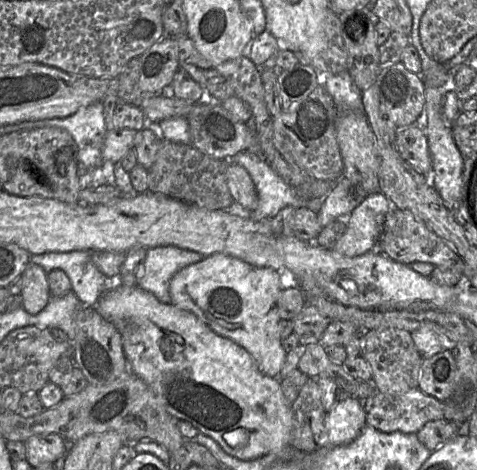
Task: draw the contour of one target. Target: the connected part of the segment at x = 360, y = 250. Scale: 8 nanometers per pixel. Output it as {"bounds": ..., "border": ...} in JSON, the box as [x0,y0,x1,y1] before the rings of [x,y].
{"bounds":[333,192,391,257],"border":[[[381,192],[367,195],[351,212],[348,229],[333,250],[345,257],[356,257],[375,250],[391,202]]]}

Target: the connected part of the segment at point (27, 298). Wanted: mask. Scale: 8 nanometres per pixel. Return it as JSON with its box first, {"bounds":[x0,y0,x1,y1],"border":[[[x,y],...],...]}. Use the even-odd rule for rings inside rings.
{"bounds":[20,262,51,314],"border":[[[32,262],[23,273],[20,305],[30,314],[41,312],[51,299],[47,275],[43,267]]]}

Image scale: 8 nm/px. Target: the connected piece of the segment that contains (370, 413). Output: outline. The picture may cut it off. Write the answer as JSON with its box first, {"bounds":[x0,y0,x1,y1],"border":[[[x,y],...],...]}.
{"bounds":[363,389,445,433],"border":[[[421,389],[401,394],[388,394],[377,390],[363,401],[366,411],[366,424],[382,432],[417,433],[427,422],[432,420],[445,420],[444,402],[424,393]]]}

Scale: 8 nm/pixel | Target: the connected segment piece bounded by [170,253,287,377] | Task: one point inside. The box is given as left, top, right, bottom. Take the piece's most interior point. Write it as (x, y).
(239, 301)

